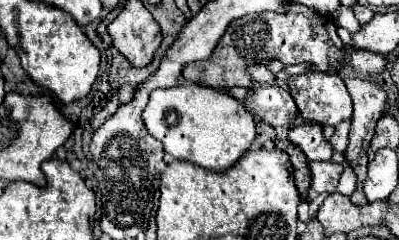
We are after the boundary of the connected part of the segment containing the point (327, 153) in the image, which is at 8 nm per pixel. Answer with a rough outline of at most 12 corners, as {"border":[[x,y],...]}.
{"border":[[320,124],[288,130],[288,140],[308,160],[330,160],[332,146]]}

